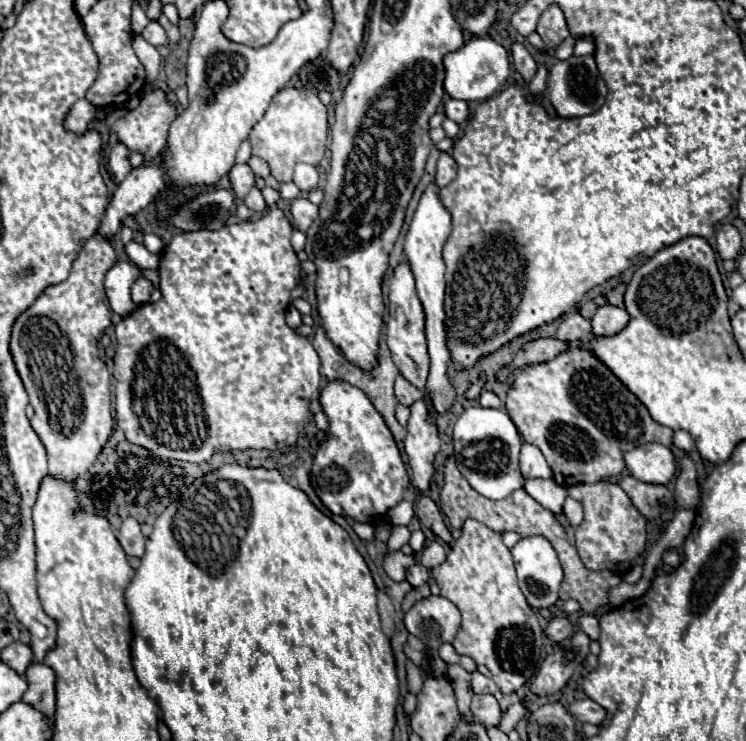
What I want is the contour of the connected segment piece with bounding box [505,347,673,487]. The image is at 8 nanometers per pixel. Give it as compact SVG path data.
M571 347L551 361L529 365L527 369L519 371L511 389L507 391L505 407L523 441L541 449L553 471L553 479L563 487L597 483L601 479L621 475L625 469L623 455L637 445L655 441L671 447L673 429L655 423L647 407L613 375L613 371L601 359L595 357L593 351L585 347Z

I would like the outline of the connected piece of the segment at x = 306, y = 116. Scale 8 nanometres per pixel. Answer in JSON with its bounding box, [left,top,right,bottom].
[249,87,327,181]

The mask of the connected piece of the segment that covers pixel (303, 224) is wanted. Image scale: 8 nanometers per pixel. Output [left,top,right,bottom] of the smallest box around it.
[291,197,319,231]

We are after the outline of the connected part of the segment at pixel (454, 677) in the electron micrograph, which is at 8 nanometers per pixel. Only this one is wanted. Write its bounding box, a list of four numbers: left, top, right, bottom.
[449,665,473,719]

